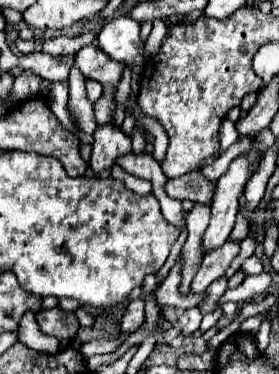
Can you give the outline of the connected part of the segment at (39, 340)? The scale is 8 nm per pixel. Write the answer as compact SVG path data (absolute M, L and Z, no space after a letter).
M24 314L24 318L20 320L20 328L18 328L18 340L32 348L32 350L38 350L42 354L50 352L50 354L56 354L58 348L60 348L60 342L58 338L54 336L48 336L44 334L40 328L38 328L38 322L34 318L34 314Z

